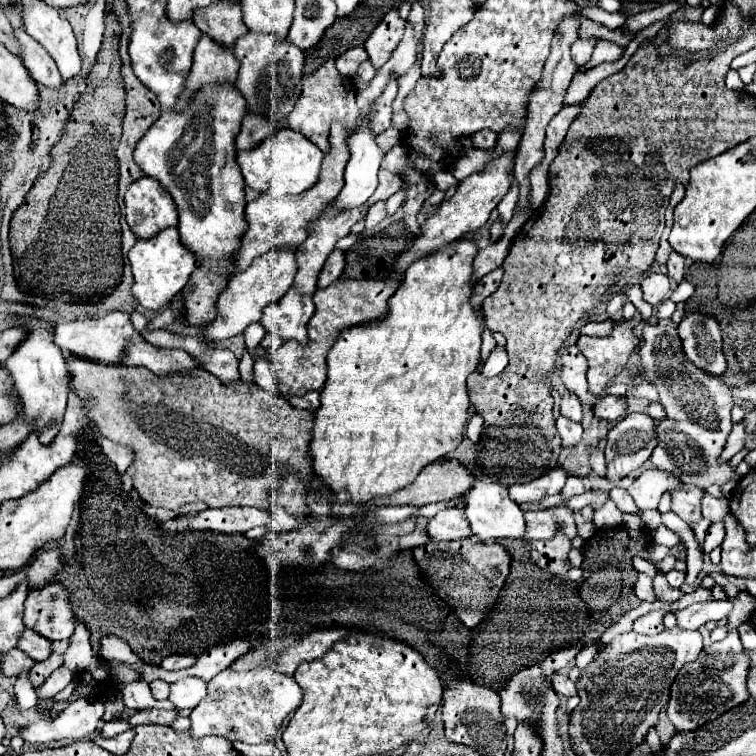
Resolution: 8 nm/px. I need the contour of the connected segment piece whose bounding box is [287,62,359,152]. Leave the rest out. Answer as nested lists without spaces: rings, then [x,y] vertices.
[[[325,62],[313,74],[303,76],[303,94],[297,100],[287,126],[291,130],[299,130],[313,144],[317,144],[323,152],[329,152],[329,128],[333,120],[341,120],[345,124],[353,124],[359,118],[359,108],[355,104],[355,88],[351,78],[341,76],[335,68],[335,62]]]

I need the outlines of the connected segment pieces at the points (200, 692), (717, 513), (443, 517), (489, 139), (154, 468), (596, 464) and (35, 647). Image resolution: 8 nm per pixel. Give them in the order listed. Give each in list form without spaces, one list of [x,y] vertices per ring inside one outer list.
[[[183,678],[175,684],[171,684],[171,696],[169,700],[175,704],[175,708],[195,708],[207,692],[207,682],[203,682],[201,678]]]
[[[707,492],[703,494],[703,500],[701,500],[701,508],[703,508],[703,516],[709,518],[711,522],[719,522],[723,520],[727,514],[729,514],[729,504],[727,500],[717,500],[713,496],[709,496]]]
[[[447,508],[429,520],[427,534],[435,542],[439,542],[439,540],[451,542],[451,540],[469,538],[471,528],[469,528],[469,520],[461,508]]]
[[[481,130],[477,134],[471,136],[471,144],[473,148],[481,148],[481,150],[493,150],[495,144],[497,144],[497,132],[491,132],[491,130]]]
[[[77,356],[67,358],[67,370],[71,386],[83,400],[85,412],[97,430],[105,438],[135,450],[135,462],[127,468],[127,474],[143,502],[179,508],[187,502],[203,500],[209,508],[257,506],[269,510],[269,490],[273,484],[279,484],[279,504],[285,506],[291,516],[299,518],[307,514],[305,492],[311,480],[311,460],[307,452],[313,436],[313,412],[291,408],[283,396],[273,398],[261,386],[247,386],[241,380],[235,388],[225,386],[207,370],[193,370],[183,376],[155,376],[147,368],[107,366]]]
[[[597,444],[589,446],[589,460],[591,460],[591,468],[599,476],[605,476],[605,458],[603,458],[603,452],[597,448]]]
[[[25,628],[21,632],[21,638],[17,642],[17,648],[23,650],[29,658],[33,658],[37,662],[39,660],[45,660],[51,654],[51,642],[45,640],[41,634],[29,630],[29,628]]]

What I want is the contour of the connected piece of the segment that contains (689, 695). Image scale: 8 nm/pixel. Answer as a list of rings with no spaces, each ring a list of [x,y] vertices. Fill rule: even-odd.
[[[735,628],[729,632],[725,640],[705,646],[695,662],[689,662],[679,670],[671,686],[667,716],[671,724],[677,728],[677,732],[693,732],[705,726],[707,722],[719,718],[723,712],[729,712],[731,708],[747,702],[749,700],[749,690],[747,690],[749,668],[751,668],[751,660],[745,654]]]

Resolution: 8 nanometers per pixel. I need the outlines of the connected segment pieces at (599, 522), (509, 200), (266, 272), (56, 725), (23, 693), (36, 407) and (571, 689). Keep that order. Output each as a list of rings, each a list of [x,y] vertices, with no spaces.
[[[607,500],[601,508],[595,510],[593,524],[595,524],[595,528],[615,528],[621,524],[621,516],[623,514],[619,512],[619,508],[611,500]]]
[[[513,180],[513,186],[511,186],[511,192],[505,196],[505,200],[497,206],[497,212],[499,212],[499,220],[503,220],[503,224],[509,224],[511,216],[513,216],[513,210],[517,206],[517,196],[519,196],[519,188],[517,188],[517,182]]]
[[[297,246],[293,248],[277,248],[277,250],[269,250],[261,256],[257,256],[251,266],[239,274],[235,274],[227,288],[221,292],[219,300],[217,300],[217,318],[213,322],[209,322],[209,326],[205,326],[205,336],[207,342],[217,342],[219,338],[231,338],[241,334],[249,324],[259,322],[261,320],[261,312],[267,304],[277,302],[289,288],[289,284],[293,284],[293,276],[297,272],[297,262],[295,262],[295,252]]]
[[[75,700],[57,718],[41,718],[23,728],[21,738],[29,744],[53,740],[81,740],[93,736],[104,714],[104,706],[97,700]]]
[[[27,670],[27,672],[17,676],[17,682],[15,682],[15,702],[11,706],[15,710],[29,710],[29,708],[33,708],[39,702],[37,694],[35,694],[35,688],[31,684],[29,672],[31,670]]]
[[[35,318],[27,320],[25,324],[29,328],[29,336],[25,344],[21,344],[21,348],[17,348],[13,356],[9,356],[5,366],[13,374],[17,390],[21,392],[25,422],[33,424],[31,432],[39,436],[41,444],[51,444],[59,432],[67,404],[67,394],[69,394],[65,358],[61,354],[61,348],[53,344],[53,324]]]
[[[553,674],[553,690],[557,694],[563,694],[563,696],[575,696],[575,684],[567,678],[567,676],[561,676],[561,674]]]

